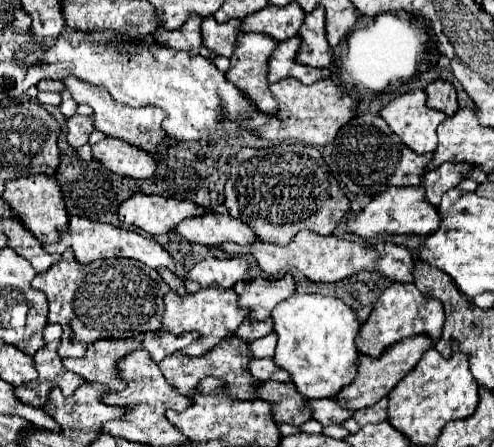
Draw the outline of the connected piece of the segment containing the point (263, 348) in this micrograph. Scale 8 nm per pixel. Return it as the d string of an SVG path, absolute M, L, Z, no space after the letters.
M267 334L249 344L249 354L251 354L251 358L273 358L275 344L277 344L275 334Z

